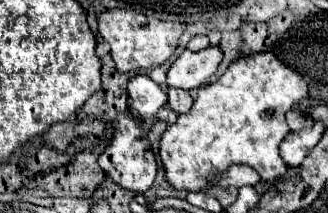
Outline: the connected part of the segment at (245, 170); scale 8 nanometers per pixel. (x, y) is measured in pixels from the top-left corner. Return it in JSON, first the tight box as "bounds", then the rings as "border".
{"bounds":[218,164,260,188],"border":[[[234,164],[226,170],[226,174],[220,176],[218,186],[220,188],[230,188],[230,186],[240,188],[240,186],[246,186],[246,184],[256,186],[258,182],[260,182],[260,176],[258,176],[258,172],[254,172],[254,168],[250,168],[246,164]]]}

